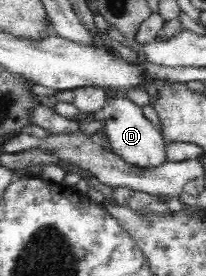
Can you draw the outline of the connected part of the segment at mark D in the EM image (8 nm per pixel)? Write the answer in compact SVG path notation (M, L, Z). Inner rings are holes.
M116 92L107 97L99 116L104 120L103 131L108 136L111 151L120 155L126 162L140 167L151 167L167 159L163 132L144 116L142 107L132 102L126 94Z

